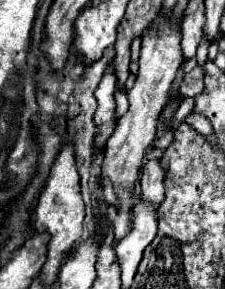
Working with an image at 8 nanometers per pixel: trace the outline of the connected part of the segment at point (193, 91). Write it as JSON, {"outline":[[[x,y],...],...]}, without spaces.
{"outline":[[[197,66],[189,74],[185,74],[185,78],[181,80],[179,94],[187,98],[187,96],[197,96],[201,90],[203,90],[203,70]]]}

